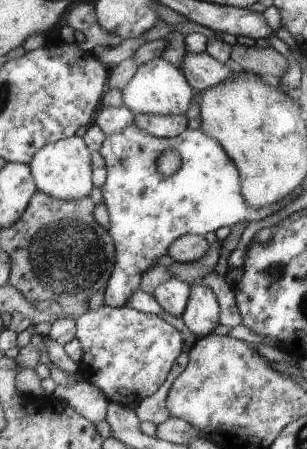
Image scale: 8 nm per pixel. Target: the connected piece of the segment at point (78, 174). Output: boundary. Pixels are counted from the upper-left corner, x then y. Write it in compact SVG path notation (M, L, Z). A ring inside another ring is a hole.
M70 136L46 144L34 156L31 168L38 190L58 199L82 199L91 194L94 186L92 150L81 136Z

